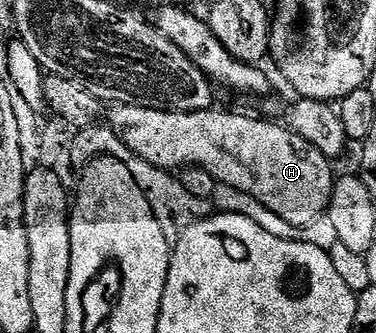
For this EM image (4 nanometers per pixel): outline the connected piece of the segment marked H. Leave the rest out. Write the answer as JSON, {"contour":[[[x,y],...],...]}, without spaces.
{"contour":[[[118,104],[111,109],[107,123],[112,132],[134,152],[154,167],[167,170],[180,170],[185,166],[205,168],[213,175],[217,184],[234,186],[258,198],[262,206],[274,210],[278,218],[286,218],[290,226],[304,228],[313,224],[329,211],[334,175],[333,165],[310,142],[306,142],[283,123],[271,124],[268,120],[255,120],[252,116],[235,116],[232,112],[163,112],[142,106]]]}

